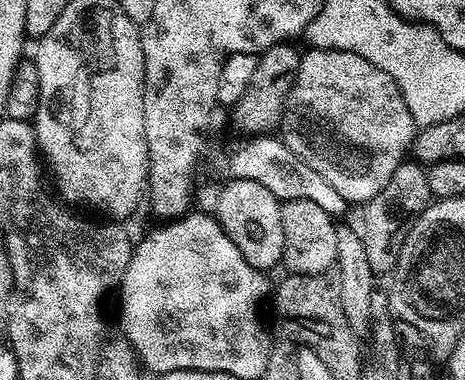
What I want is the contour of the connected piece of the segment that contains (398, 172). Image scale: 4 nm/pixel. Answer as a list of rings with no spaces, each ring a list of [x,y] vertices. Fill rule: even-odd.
[[[406,162],[395,170],[395,174],[391,174],[387,186],[383,186],[383,190],[375,194],[375,198],[365,201],[365,217],[361,220],[359,235],[363,250],[367,250],[367,262],[371,262],[374,273],[392,273],[411,226],[433,199],[431,186],[427,186],[425,168],[417,162]]]

